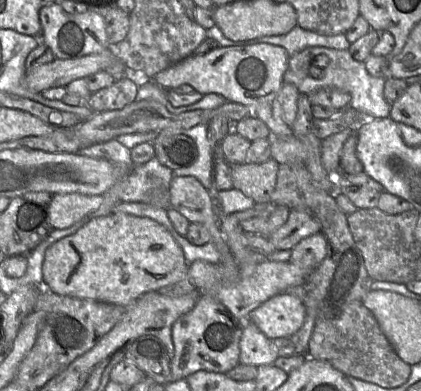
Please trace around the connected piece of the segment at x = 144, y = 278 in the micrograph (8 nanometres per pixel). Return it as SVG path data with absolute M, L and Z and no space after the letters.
M123 212L93 217L74 234L52 243L44 253L43 287L80 299L129 307L151 291L165 291L187 278L189 263L166 227Z

